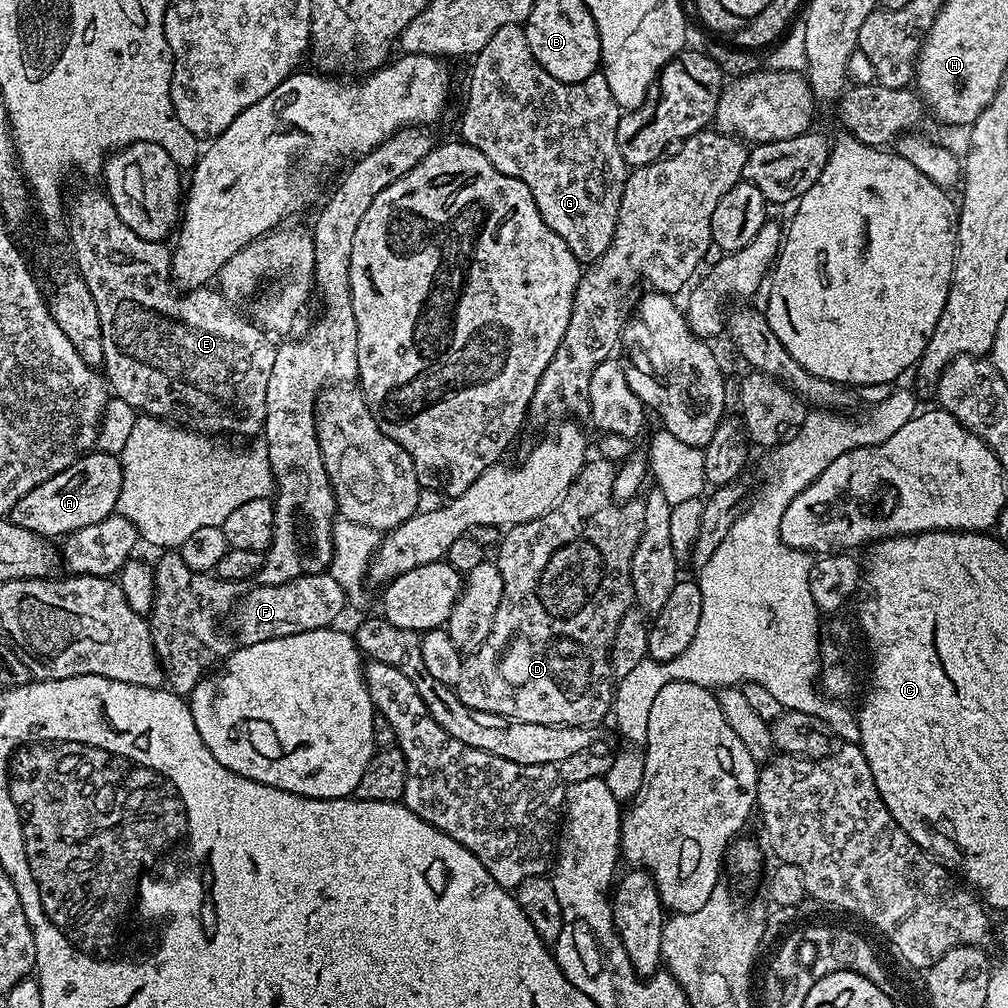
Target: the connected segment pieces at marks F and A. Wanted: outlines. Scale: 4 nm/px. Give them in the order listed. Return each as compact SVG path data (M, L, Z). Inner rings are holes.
M315 572L313 576L300 576L285 584L260 584L255 587L249 592L247 589L236 601L230 617L231 631L241 645L286 638L306 630L331 628L344 612L346 593L331 574Z
M93 450L80 457L66 470L46 478L42 486L34 486L21 498L10 513L12 523L45 538L63 538L82 526L102 522L116 512L118 494L122 490L122 466L119 455Z

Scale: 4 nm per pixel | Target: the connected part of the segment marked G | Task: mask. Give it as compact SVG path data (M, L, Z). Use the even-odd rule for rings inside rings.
M507 24L502 26L502 30L496 31L494 38L490 38L490 42L486 42L486 46L482 46L482 50L474 57L471 64L472 73L468 76L468 97L464 100L464 113L460 116L459 139L474 150L486 154L486 162L490 162L490 166L494 166L502 174L506 174L510 178L518 178L522 182L526 182L526 186L530 186L530 194L534 194L534 202L538 206L546 226L550 226L550 230L554 230L554 234L558 234L558 238L562 238L562 242L566 242L566 246L570 246L570 254L574 254L576 260L581 262L600 260L606 254L606 250L614 238L624 184L628 181L630 171L629 165L624 163L622 154L618 150L618 122L622 115L622 109L618 102L614 102L614 94L610 94L610 85L606 83L603 71L598 70L594 74L590 74L590 78L577 84L567 84L554 78L534 58L530 46L526 42L523 27L518 24Z

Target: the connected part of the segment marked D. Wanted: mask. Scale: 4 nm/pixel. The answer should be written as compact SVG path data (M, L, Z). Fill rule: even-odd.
M592 458L585 463L578 478L570 486L566 498L554 510L550 510L542 518L534 518L525 524L513 524L503 533L504 541L500 544L500 553L494 556L494 562L502 574L502 602L498 606L498 614L486 642L478 646L476 652L464 656L462 674L454 686L456 697L466 706L474 710L486 710L490 714L502 714L506 718L518 718L518 722L538 722L542 726L570 726L571 728L586 728L596 726L596 723L612 711L614 699L614 675L609 664L611 643L614 642L618 624L633 607L632 594L632 555L638 546L638 538L642 538L642 522L644 521L644 506L639 499L618 502L612 496L617 465L603 458Z

